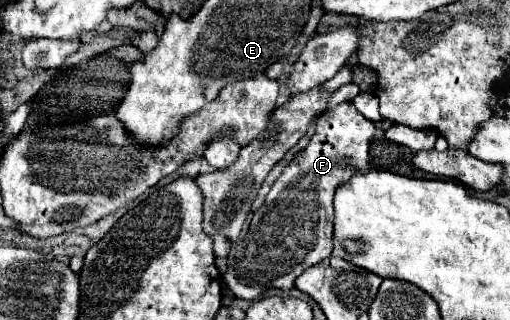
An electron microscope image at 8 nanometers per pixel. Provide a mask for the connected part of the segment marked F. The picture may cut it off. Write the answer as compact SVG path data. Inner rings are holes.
M345 101L331 107L321 117L317 117L315 133L309 145L295 155L295 159L283 169L279 179L273 183L265 197L265 203L253 213L245 241L239 241L235 251L235 263L229 265L225 281L237 299L253 301L267 289L293 289L295 279L307 269L333 251L333 195L341 183L347 183L357 171L369 171L369 141L375 135L375 123L365 119L353 103Z

